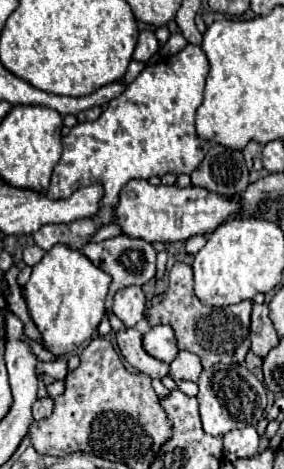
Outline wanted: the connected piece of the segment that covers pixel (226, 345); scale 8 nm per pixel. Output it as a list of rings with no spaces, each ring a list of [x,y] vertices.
[[[175,262],[169,272],[169,288],[165,300],[157,306],[151,306],[149,312],[149,326],[167,324],[173,328],[177,338],[177,348],[193,352],[201,358],[203,368],[209,368],[217,362],[221,364],[241,364],[245,354],[251,348],[249,342],[249,316],[251,316],[251,300],[243,300],[233,306],[225,308],[211,308],[203,306],[193,292],[193,270],[185,262]]]

